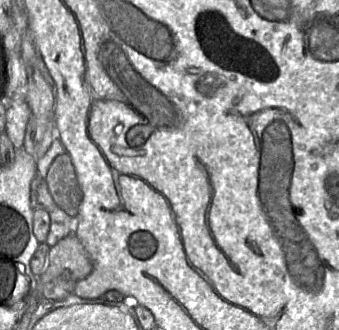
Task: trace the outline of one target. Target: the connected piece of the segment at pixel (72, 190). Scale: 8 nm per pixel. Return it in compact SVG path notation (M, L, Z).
M68 153L58 155L51 163L45 181L55 203L76 218L83 200L75 167Z

